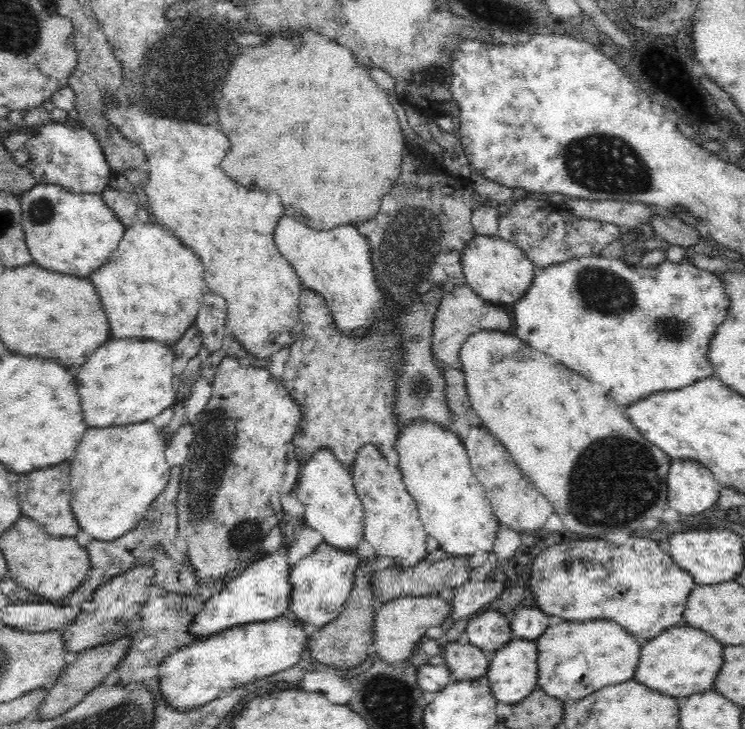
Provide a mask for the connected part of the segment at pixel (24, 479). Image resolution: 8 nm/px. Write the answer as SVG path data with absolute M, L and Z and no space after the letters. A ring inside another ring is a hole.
M62 462L48 470L36 470L20 474L20 505L22 515L38 523L49 535L54 537L75 537L81 530L70 508L70 464Z

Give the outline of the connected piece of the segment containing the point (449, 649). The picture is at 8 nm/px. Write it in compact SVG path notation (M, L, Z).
M458 641L450 642L443 648L442 656L454 681L484 676L488 672L489 658L477 646L460 644Z

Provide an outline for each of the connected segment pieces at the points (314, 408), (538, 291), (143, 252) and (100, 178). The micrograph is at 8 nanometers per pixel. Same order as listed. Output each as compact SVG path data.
M306 288L300 296L299 312L303 332L290 346L290 360L286 364L286 372L282 378L292 398L300 404L302 416L304 416L302 428L294 438L300 466L306 464L318 448L326 448L338 458L339 462L351 468L352 464L356 462L360 447L368 442L378 447L378 451L387 459L388 463L398 466L399 455L394 448L400 427L398 427L398 417L394 415L394 404L398 396L396 374L398 374L400 363L396 360L398 360L400 337L394 333L396 321L392 317L380 319L365 335L342 333L336 326L324 297Z
M600 254L582 258L571 258L570 260L544 268L535 267L532 284L524 293L524 296L516 299L516 302L513 303L514 310L512 310L512 316L514 316L514 322L516 322L514 332L518 334L518 338L522 338L534 350L550 354L554 360L562 362L566 368L580 372L590 382L604 386L606 396L612 397L616 403L627 407L629 404L636 402L636 400L647 397L648 394L656 393L659 390L678 390L703 378L714 376L713 366L708 360L708 347L712 343L716 330L718 330L727 317L729 296L725 293L723 282L719 280L719 276L716 273L699 269L692 265L686 257L677 263L666 260L662 264L658 264L658 266L648 268L641 263L630 265L625 263L623 259L606 258Z
M134 222L126 227L126 234L104 266L100 266L90 278L106 308L114 338L150 338L158 342L180 340L182 334L194 324L200 300L204 296L204 266L200 258L180 242L170 230L158 224Z
M48 122L34 128L37 133L31 137L24 149L30 153L30 162L26 169L37 178L38 182L58 184L76 193L102 194L108 187L110 175L114 174L107 156L96 140L95 134L85 127L75 129L70 123Z

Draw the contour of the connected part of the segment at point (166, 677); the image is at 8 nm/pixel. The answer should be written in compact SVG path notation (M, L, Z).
M282 615L266 622L231 626L210 637L198 637L159 664L160 691L166 703L178 711L201 707L218 698L224 689L244 686L292 668L300 662L300 654L307 650L308 633L308 628L298 619Z

